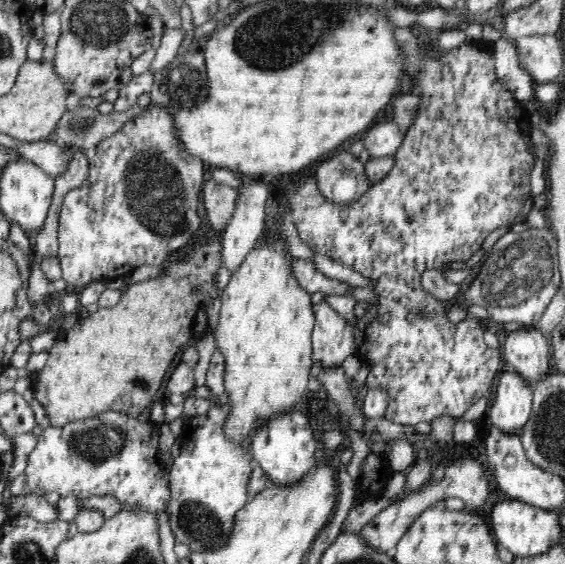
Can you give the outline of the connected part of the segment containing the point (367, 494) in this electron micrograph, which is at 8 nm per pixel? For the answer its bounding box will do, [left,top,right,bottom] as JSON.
[356,452,394,499]

